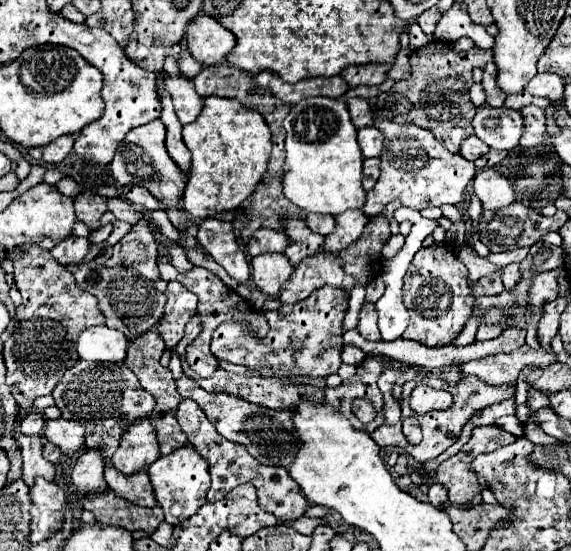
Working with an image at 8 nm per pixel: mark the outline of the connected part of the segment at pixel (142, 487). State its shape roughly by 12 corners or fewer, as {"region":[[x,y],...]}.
{"region":[[106,468],[108,488],[120,498],[154,508],[156,494],[146,470],[126,478]]}

